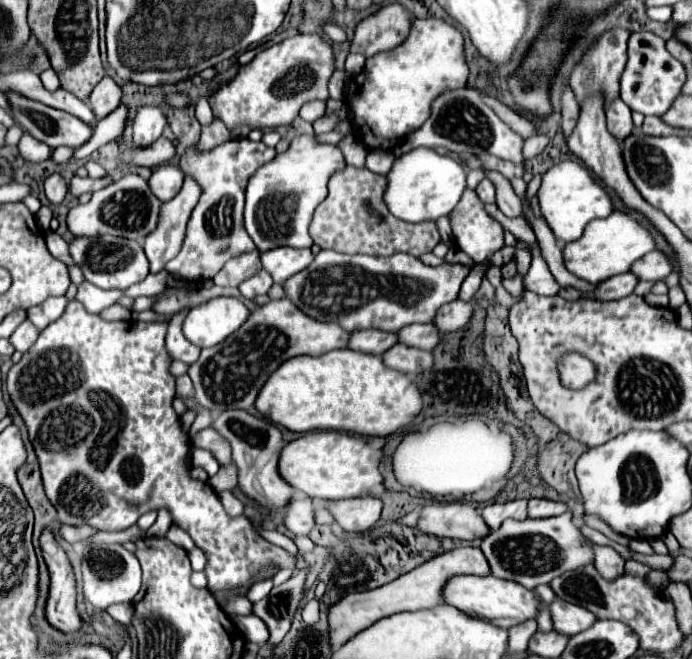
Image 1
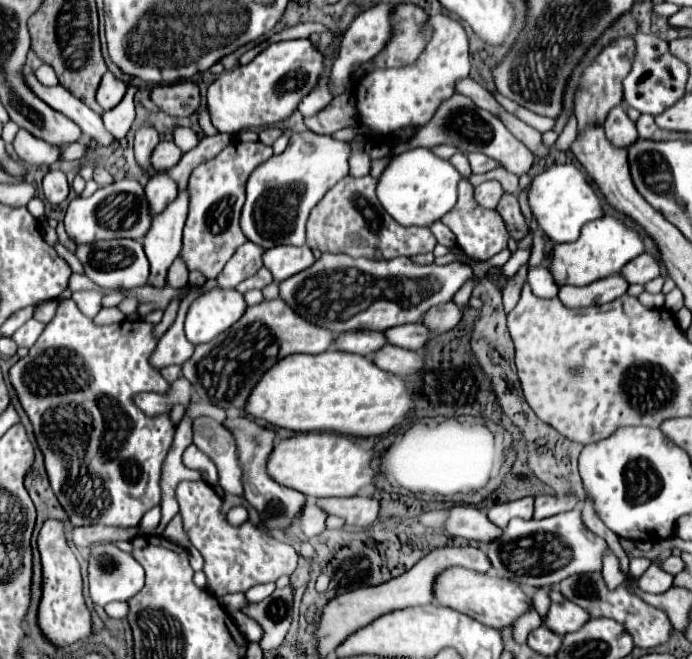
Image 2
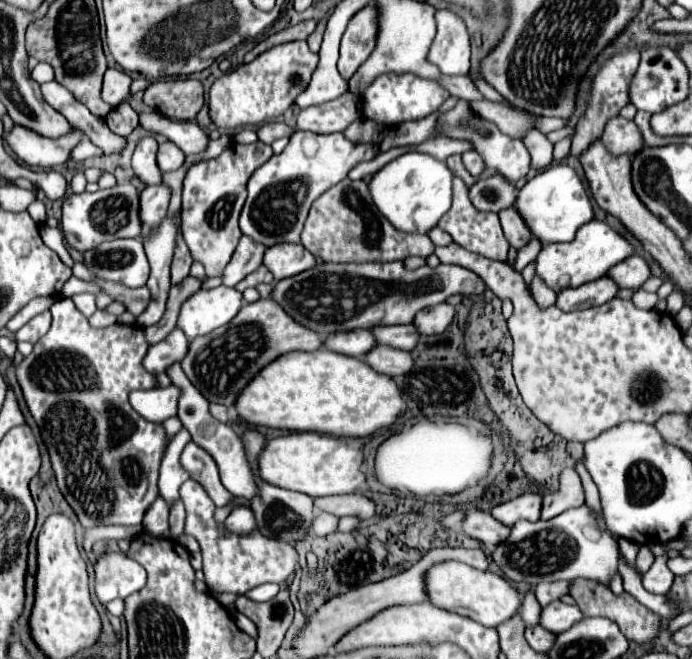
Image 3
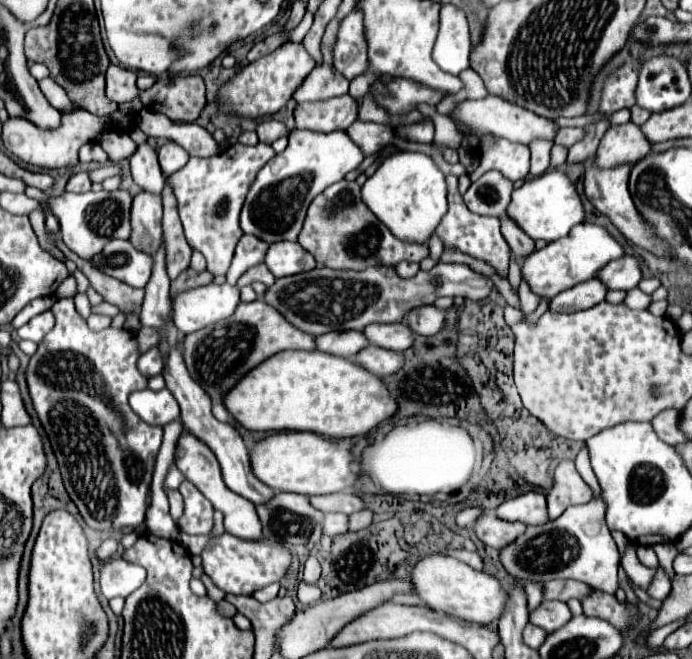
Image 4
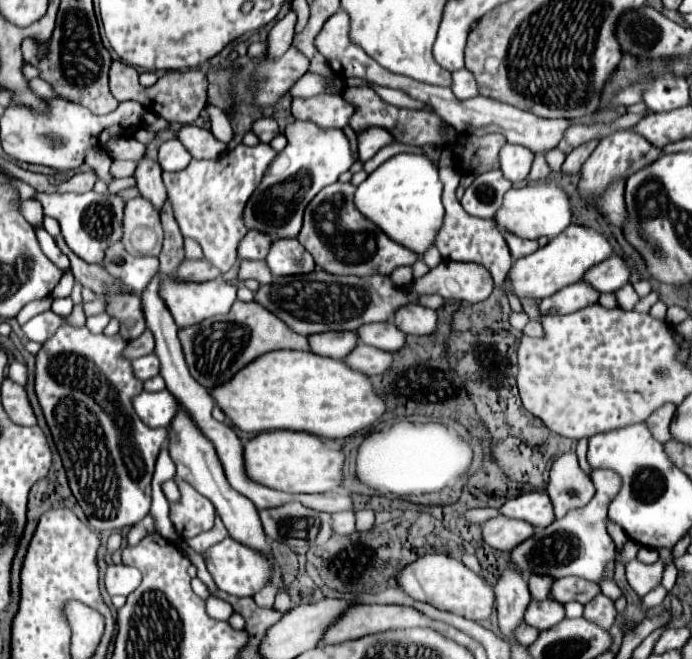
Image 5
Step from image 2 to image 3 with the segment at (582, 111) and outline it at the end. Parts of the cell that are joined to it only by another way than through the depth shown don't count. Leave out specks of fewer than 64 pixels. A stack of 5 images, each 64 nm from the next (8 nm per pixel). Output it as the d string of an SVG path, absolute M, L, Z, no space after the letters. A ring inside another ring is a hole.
M624 50L620 54L616 54L612 60L608 60L602 70L596 74L594 84L592 84L592 94L590 94L590 106L586 110L586 114L578 120L576 124L576 136L572 138L572 150L570 156L580 156L584 154L596 140L600 140L604 126L610 118L614 118L614 114L618 114L628 102L628 86L630 86L630 78L634 76L634 70L638 68L640 62L640 52L638 50Z

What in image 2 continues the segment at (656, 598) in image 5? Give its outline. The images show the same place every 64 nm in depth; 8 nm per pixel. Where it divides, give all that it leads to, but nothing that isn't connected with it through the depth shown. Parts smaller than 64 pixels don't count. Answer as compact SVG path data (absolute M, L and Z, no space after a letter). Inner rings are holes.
M670 550L662 551L660 556L656 558L656 562L638 578L638 586L640 586L642 590L652 592L652 594L662 594L662 592L666 592L668 588L672 588L674 576L668 574L668 572L664 572L664 570L660 568L660 560L664 560L664 558L670 556L671 553Z

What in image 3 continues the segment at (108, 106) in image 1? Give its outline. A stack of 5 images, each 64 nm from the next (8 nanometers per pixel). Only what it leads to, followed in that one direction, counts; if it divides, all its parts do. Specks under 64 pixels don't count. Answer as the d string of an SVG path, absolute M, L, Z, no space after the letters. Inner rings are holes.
M108 68L104 74L104 86L102 86L102 100L118 106L120 102L130 98L130 84L132 84L132 76L116 70L116 68Z

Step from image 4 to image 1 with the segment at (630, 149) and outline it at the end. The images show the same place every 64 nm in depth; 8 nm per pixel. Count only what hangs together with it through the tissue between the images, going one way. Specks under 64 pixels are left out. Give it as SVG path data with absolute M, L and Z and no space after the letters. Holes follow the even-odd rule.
M616 98L608 108L606 108L606 122L608 122L608 130L610 134L622 142L622 138L626 138L626 134L634 132L634 124L632 124L632 116L630 116L630 108Z

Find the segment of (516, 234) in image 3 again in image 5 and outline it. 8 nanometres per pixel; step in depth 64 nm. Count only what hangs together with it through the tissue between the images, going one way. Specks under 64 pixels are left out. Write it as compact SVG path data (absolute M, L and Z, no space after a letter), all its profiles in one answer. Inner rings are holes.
M504 234L504 238L508 242L508 248L510 248L510 254L512 254L514 260L518 260L522 256L528 256L534 250L538 250L538 242L536 240L524 240L524 238L518 238L514 234Z

